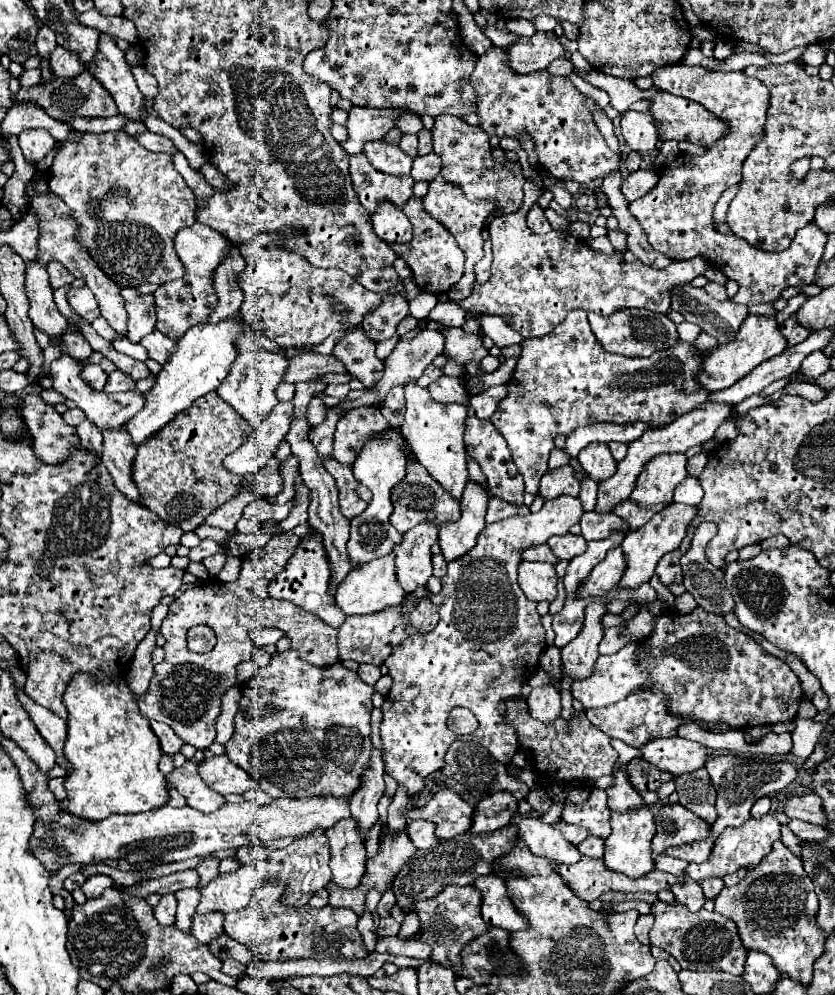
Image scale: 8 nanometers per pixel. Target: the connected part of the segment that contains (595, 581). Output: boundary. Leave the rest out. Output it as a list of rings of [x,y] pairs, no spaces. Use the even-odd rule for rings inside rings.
[[[612,548],[608,556],[594,566],[590,576],[584,580],[580,594],[582,596],[604,596],[608,590],[620,584],[620,576],[624,574],[626,560],[622,548]]]

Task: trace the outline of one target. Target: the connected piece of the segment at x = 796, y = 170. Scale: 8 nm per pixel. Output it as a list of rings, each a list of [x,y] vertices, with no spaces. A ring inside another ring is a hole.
[[[800,158],[796,162],[792,162],[792,176],[796,178],[804,178],[810,170],[810,158]]]

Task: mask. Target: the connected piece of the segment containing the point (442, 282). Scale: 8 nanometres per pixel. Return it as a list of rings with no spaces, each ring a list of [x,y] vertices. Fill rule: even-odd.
[[[412,196],[408,200],[408,204],[404,204],[404,214],[408,216],[408,220],[414,226],[414,234],[410,242],[404,244],[390,244],[390,248],[396,252],[396,256],[404,258],[408,268],[414,274],[416,286],[424,292],[432,292],[432,294],[444,294],[448,292],[464,274],[464,252],[462,248],[456,244],[452,232],[448,232],[436,218],[428,216],[428,212],[424,212],[422,208],[422,198]]]

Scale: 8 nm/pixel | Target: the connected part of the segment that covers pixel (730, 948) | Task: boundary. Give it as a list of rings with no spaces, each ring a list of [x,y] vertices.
[[[660,900],[652,904],[652,914],[656,916],[656,922],[650,930],[650,944],[666,950],[670,956],[678,960],[678,964],[686,970],[720,970],[720,972],[730,972],[740,976],[744,970],[746,962],[746,948],[742,946],[736,924],[718,914],[718,912],[690,912],[682,904],[668,906]]]

